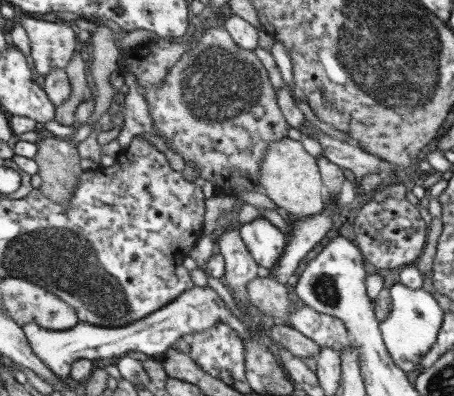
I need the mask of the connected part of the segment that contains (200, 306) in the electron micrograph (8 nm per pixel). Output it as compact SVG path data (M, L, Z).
M193 286L182 291L171 302L153 311L153 314L135 322L125 324L123 327L97 327L85 322L79 322L72 328L63 331L53 331L39 327L31 322L22 325L21 329L28 341L31 351L37 359L57 377L68 380L70 365L76 359L91 361L121 357L127 351L139 351L150 358L159 358L161 354L182 336L194 331L205 331L213 327L217 320L234 329L238 336L250 338L247 328L239 322L225 307L219 295L209 286Z

